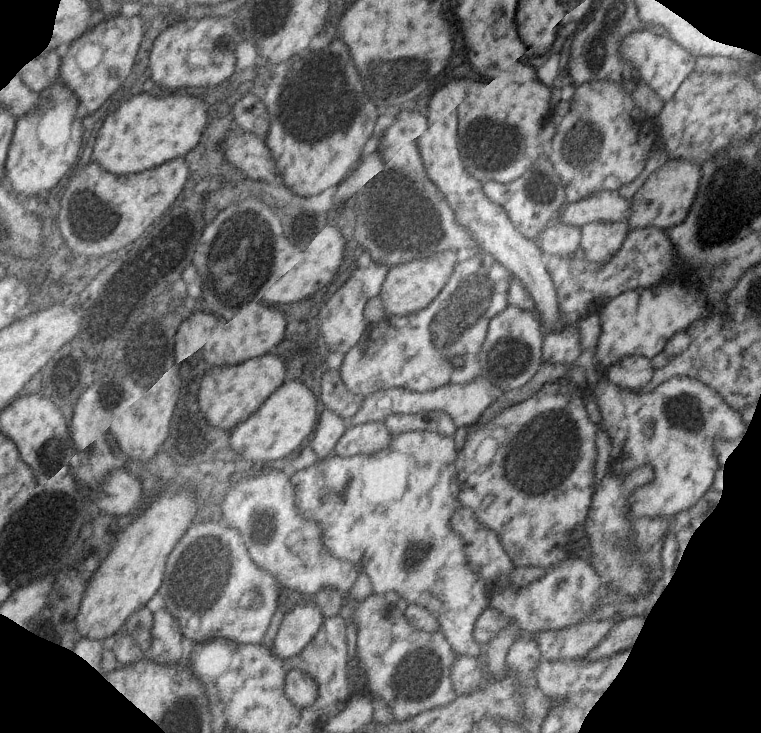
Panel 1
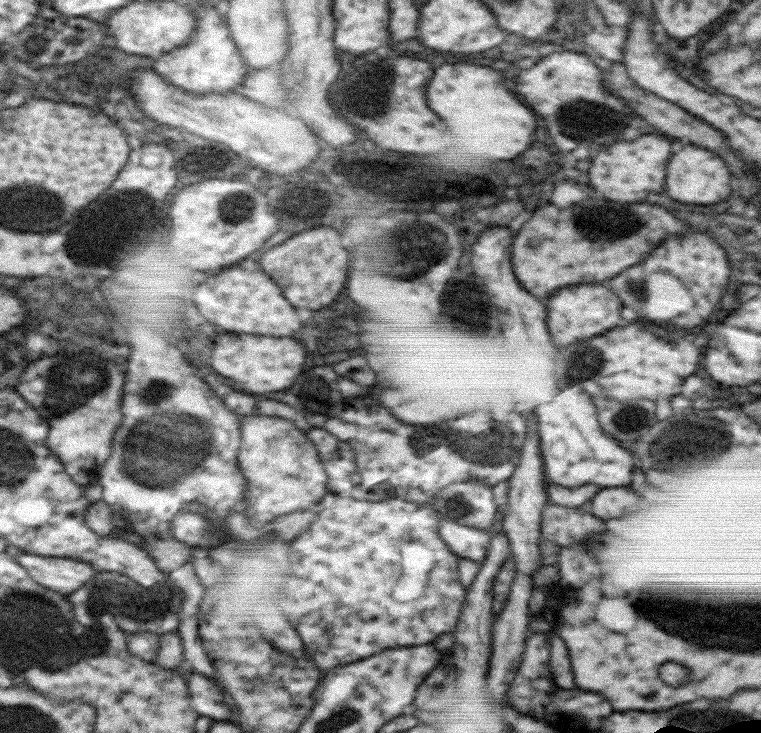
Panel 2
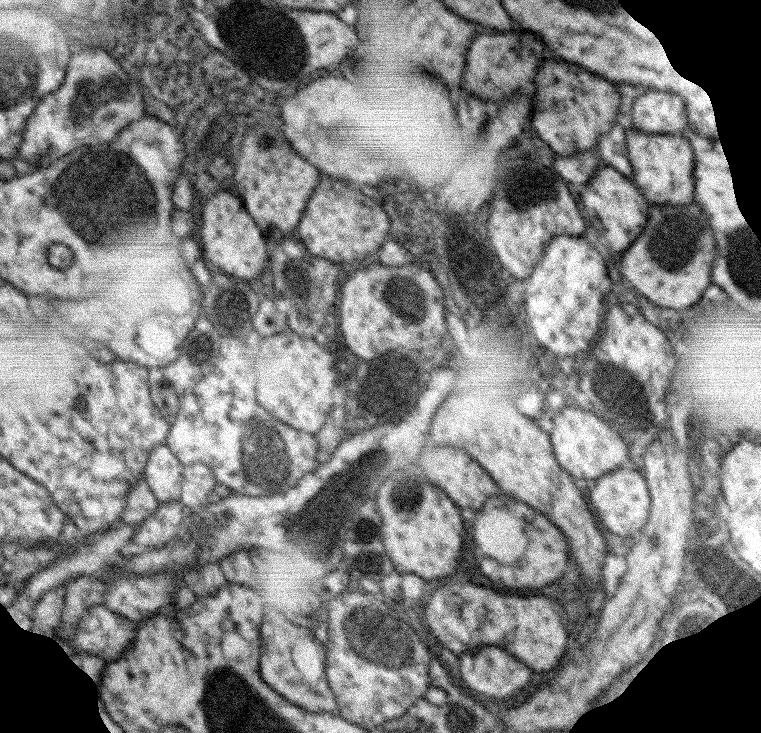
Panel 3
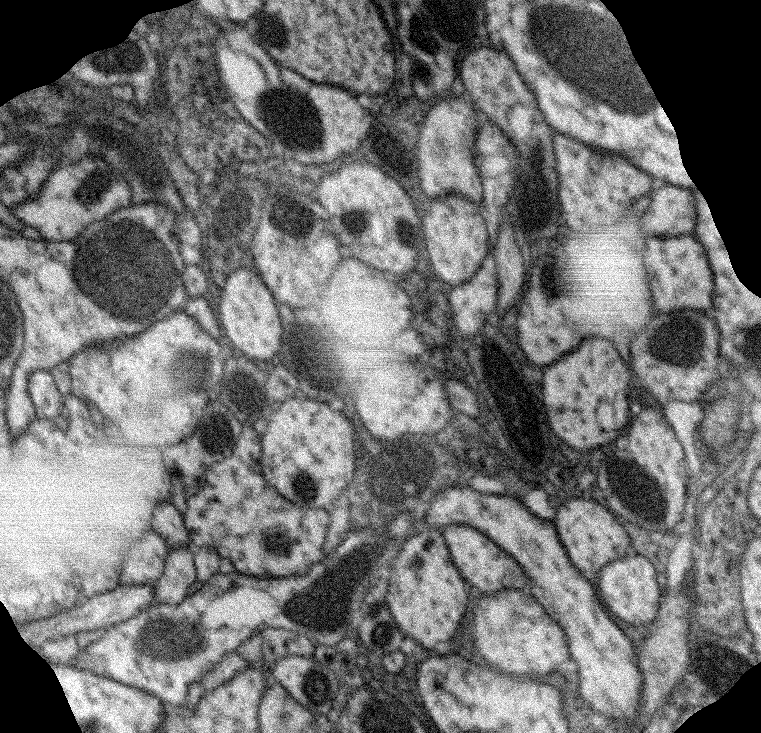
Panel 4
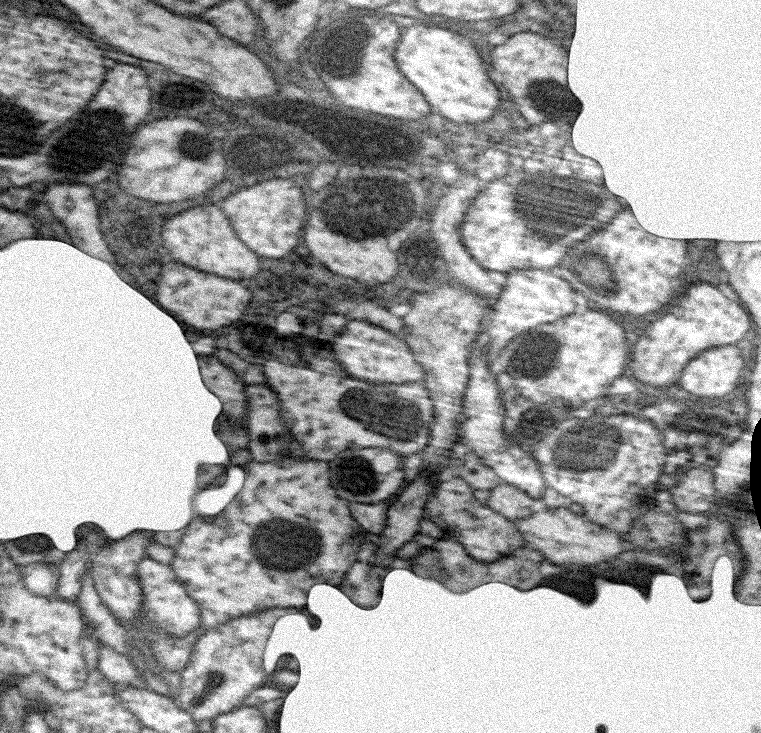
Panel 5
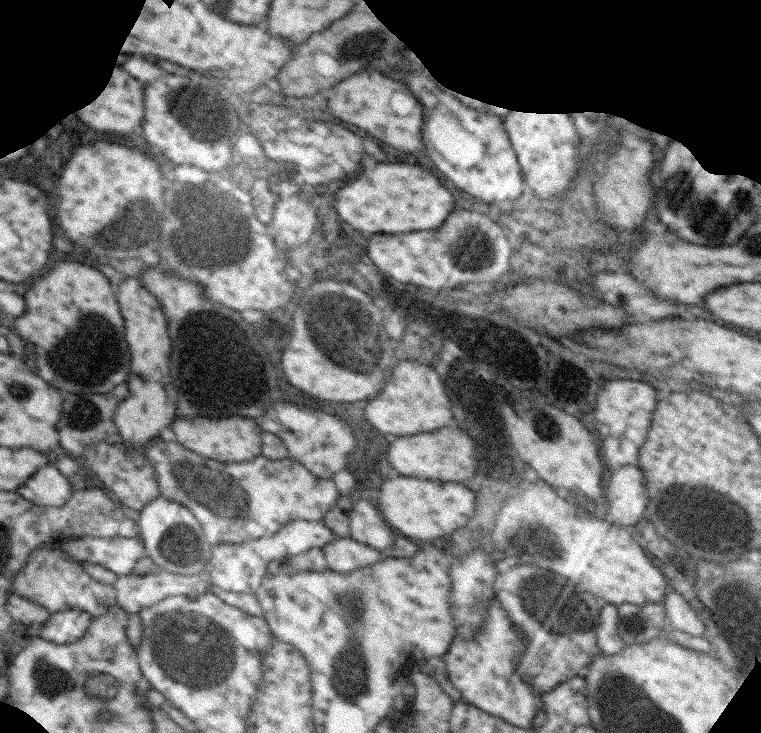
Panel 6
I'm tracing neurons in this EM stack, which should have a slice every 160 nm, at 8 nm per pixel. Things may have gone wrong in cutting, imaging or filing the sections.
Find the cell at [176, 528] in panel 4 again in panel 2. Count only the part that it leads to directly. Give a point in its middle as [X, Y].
[470, 544]

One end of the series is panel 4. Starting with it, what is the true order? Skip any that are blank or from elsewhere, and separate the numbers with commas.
4, 3, 2, 5, 1, 6

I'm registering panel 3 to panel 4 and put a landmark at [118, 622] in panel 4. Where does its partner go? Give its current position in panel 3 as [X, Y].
[109, 551]

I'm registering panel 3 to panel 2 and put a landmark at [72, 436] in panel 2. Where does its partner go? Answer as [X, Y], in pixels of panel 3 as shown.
[71, 115]

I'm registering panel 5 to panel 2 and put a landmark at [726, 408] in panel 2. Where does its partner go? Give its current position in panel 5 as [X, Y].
[639, 415]

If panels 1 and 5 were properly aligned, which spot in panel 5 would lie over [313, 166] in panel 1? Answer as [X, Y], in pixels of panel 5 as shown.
[481, 230]

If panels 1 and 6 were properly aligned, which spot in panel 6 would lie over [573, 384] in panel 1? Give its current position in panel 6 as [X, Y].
[135, 602]

